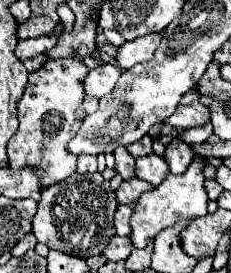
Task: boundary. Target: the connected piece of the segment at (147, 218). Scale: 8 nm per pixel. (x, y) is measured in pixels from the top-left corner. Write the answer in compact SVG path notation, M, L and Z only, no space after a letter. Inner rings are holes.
M199 157L193 158L193 163L189 165L189 169L183 175L167 175L167 179L163 179L161 185L145 191L139 197L133 215L131 215L131 241L137 249L143 249L147 245L149 239L153 239L159 231L163 231L165 227L175 225L177 221L185 221L185 219L195 219L201 215L207 215L207 195L203 189L203 161ZM197 189L203 189L201 193Z

